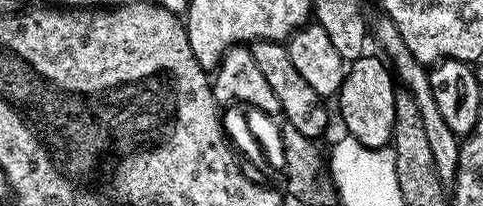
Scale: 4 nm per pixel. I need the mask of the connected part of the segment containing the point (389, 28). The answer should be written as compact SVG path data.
M378 16L374 22L372 19L371 38L372 41L373 38L377 41L378 48L382 50L380 53L391 63L391 70L396 81L408 90L415 100L415 104L418 105L419 112L423 116L423 125L427 131L427 141L435 159L435 172L439 172L439 180L443 180L443 184L447 188L452 187L454 180L457 178L461 142L459 141L459 135L451 132L451 128L447 128L447 124L443 121L443 116L439 113L439 108L435 104L435 95L431 93L429 70L419 60L415 60L415 56L411 56L411 48L407 48L407 44L403 44L403 36L399 36L399 28L395 28L391 19L384 16Z

